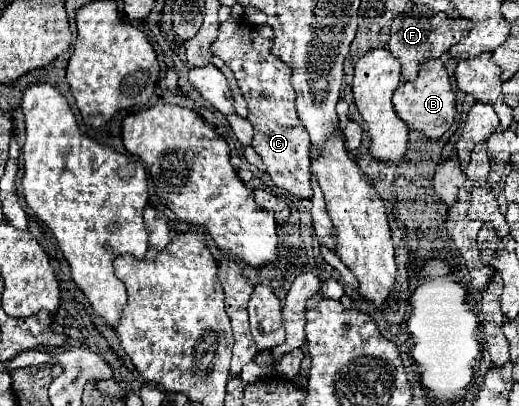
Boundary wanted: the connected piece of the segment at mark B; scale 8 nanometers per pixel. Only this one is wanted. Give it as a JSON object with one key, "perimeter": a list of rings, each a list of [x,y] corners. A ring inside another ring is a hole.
{"perimeter":[[[427,60],[419,68],[419,74],[413,82],[401,84],[393,94],[393,106],[399,118],[407,124],[411,130],[423,132],[429,140],[437,140],[443,136],[443,132],[449,130],[449,126],[455,120],[455,90],[449,84],[449,76],[445,72],[443,60]]]}

